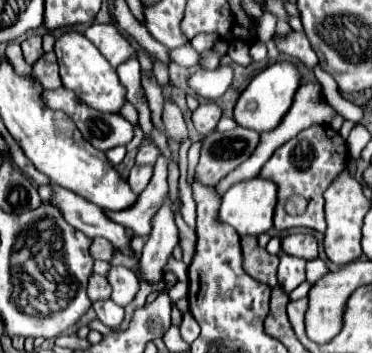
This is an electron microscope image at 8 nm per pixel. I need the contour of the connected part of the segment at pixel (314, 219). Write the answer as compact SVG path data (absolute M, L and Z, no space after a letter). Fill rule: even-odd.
M311 125L289 139L273 157L263 165L259 177L271 179L277 183L277 209L275 209L275 229L285 231L291 227L307 227L313 231L325 231L325 189L337 179L345 169L349 157L347 141L333 131L329 125Z

